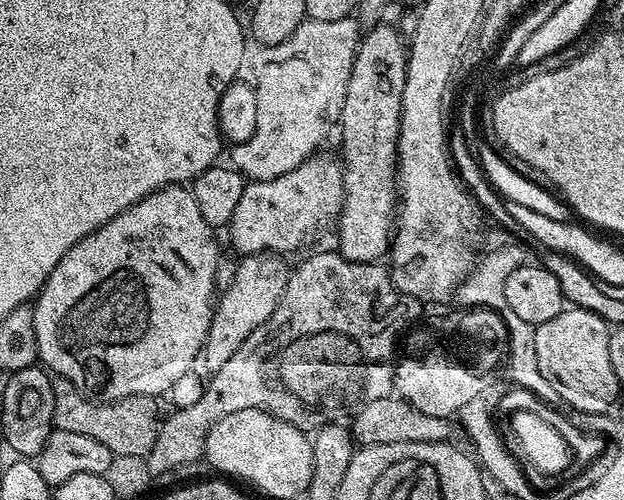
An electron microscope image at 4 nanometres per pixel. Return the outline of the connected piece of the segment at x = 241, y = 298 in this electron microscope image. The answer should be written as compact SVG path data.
M247 253L238 261L236 275L224 289L215 304L213 319L210 320L208 335L203 345L202 363L214 372L224 365L243 346L244 340L258 326L271 317L279 305L290 278L287 258L281 253Z

